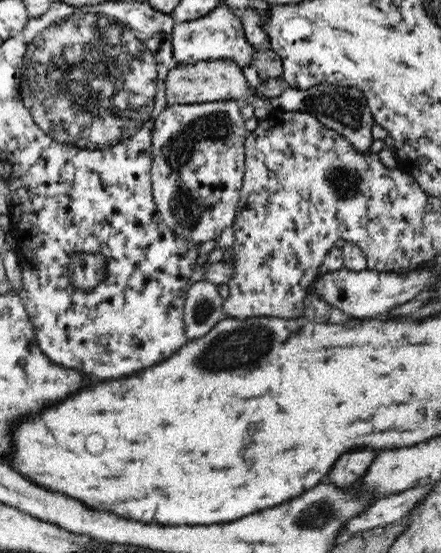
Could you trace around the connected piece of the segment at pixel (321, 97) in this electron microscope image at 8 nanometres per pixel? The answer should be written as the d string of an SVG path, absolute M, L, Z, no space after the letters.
M249 62L249 64L245 64L242 67L242 71L254 95L263 101L269 101L275 110L283 109L286 111L307 112L307 114L311 114L317 118L326 128L350 140L359 152L370 150L373 140L372 129L375 120L368 105L368 98L358 88L321 82L321 84L315 84L315 86L305 88L305 90L287 87L281 93L281 96L269 98L269 96L261 94L261 90L259 90L262 80L258 76L258 70L255 68L255 65Z

